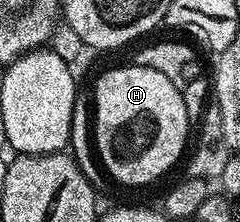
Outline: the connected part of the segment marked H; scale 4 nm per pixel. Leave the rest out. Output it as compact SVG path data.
M112 67L100 75L96 83L96 151L104 167L120 183L128 187L144 187L160 179L180 159L190 143L188 114L184 92L170 77L149 67Z

